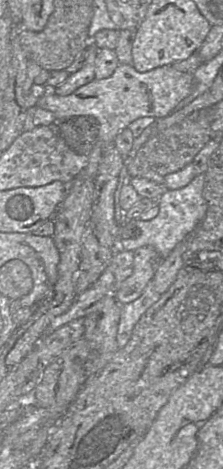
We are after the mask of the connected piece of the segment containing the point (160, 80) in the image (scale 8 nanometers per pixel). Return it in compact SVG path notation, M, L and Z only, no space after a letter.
M119 64L111 76L93 79L73 93L61 96L48 90L37 101L36 106L51 111L56 122L73 116L92 116L98 121L98 140L88 155L88 164L81 177L95 178L102 154L107 145L114 144L116 135L140 117L155 119L169 115L176 105L187 97L192 89L193 74L163 65L147 72L138 72L131 64Z

